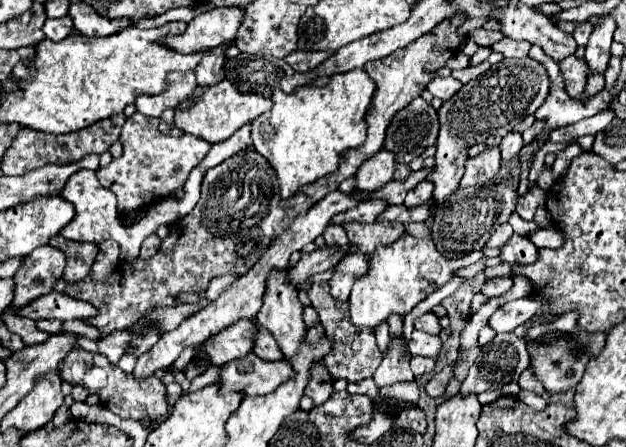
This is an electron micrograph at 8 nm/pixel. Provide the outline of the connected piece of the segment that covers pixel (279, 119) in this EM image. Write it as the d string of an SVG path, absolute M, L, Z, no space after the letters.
M350 70L344 74L332 76L324 88L316 88L308 84L308 86L302 86L302 90L292 94L284 94L282 90L272 92L272 102L274 102L272 110L252 122L252 146L274 168L280 182L280 196L284 200L294 196L302 186L308 186L318 178L324 178L326 174L336 172L344 152L360 148L364 144L366 130L368 130L366 108L372 102L374 90L376 90L376 84L364 70Z

